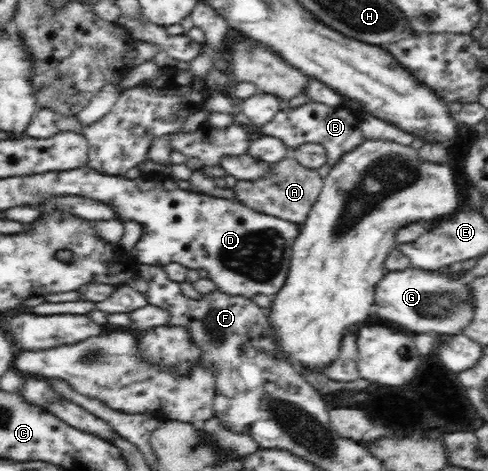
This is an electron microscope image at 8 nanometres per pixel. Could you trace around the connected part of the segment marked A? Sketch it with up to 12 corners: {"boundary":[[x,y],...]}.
{"boundary":[[294,157],[237,180],[235,200],[300,226],[324,179]]}

